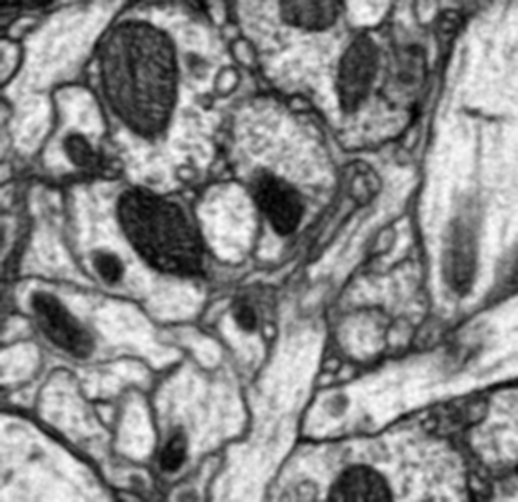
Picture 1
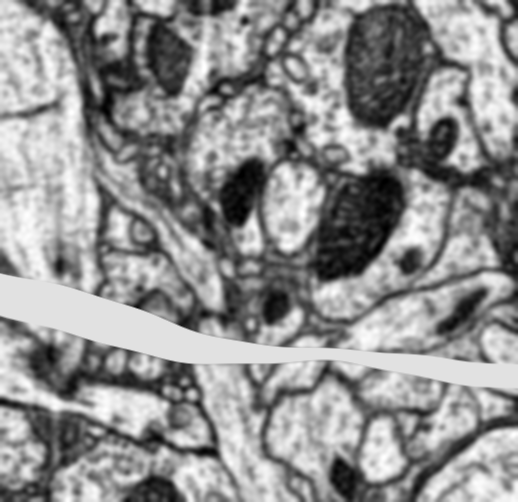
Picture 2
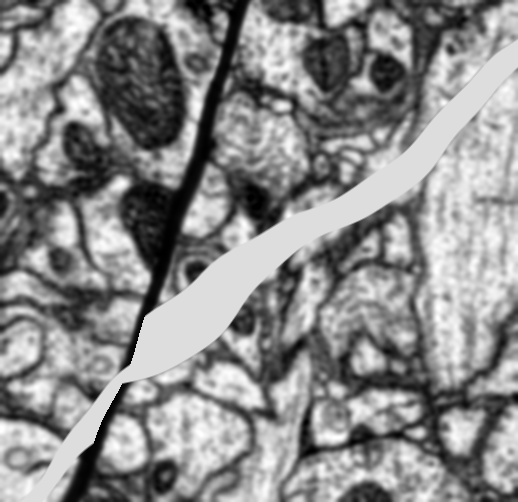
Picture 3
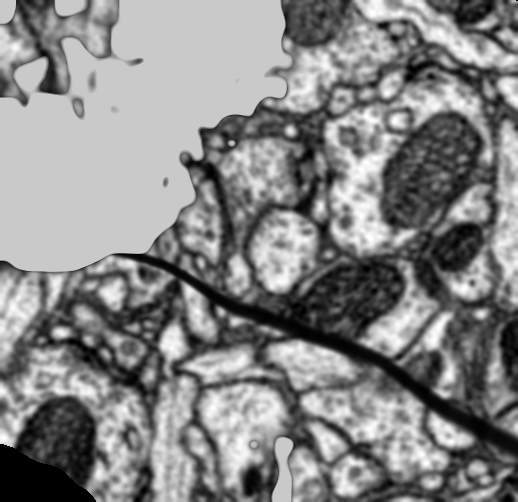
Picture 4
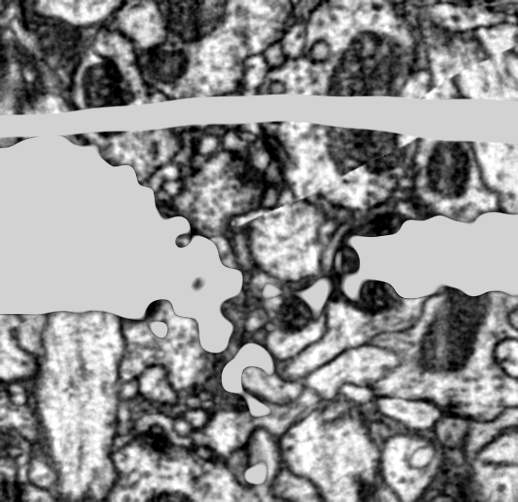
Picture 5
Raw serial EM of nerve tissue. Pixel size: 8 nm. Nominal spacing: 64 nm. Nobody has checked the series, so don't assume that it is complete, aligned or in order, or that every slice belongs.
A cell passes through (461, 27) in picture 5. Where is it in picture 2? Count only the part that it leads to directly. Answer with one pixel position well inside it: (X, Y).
(501, 5)

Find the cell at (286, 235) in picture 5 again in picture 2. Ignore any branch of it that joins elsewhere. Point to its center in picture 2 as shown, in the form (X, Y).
(292, 200)

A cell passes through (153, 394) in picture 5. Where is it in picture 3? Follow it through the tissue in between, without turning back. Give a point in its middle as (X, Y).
(367, 359)

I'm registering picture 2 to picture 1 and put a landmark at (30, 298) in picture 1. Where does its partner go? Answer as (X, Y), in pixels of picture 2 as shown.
(489, 289)

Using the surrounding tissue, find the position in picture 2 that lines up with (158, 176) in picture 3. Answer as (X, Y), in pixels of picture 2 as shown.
(371, 164)

